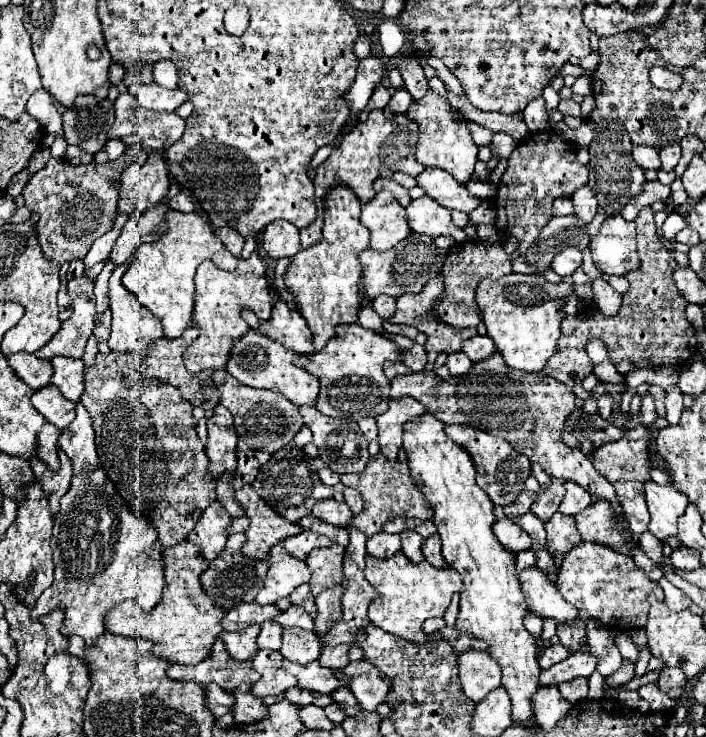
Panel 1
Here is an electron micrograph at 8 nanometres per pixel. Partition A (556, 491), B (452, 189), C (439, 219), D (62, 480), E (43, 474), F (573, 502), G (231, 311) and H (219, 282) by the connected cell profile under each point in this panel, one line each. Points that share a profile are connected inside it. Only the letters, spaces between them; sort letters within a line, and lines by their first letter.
A
B
C
D E
F
G H

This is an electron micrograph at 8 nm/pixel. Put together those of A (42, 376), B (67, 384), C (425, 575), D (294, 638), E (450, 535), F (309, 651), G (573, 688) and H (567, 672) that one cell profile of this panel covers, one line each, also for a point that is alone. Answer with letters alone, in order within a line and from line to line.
A
B
C
D F
E
G
H

